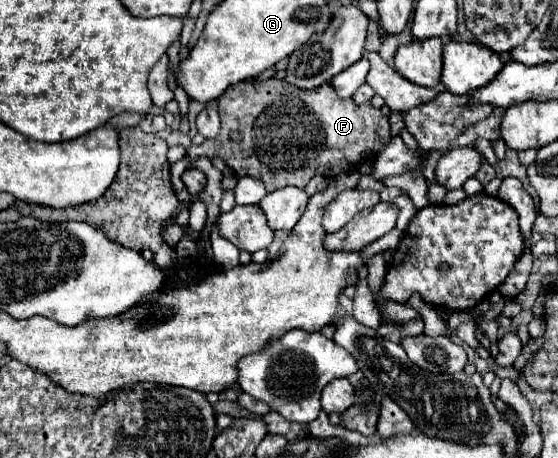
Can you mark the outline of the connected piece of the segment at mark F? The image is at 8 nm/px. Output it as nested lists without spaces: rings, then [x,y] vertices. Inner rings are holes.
[[[267,79],[267,81],[243,81],[237,85],[231,85],[223,97],[219,99],[219,115],[221,115],[221,129],[217,137],[205,139],[201,145],[191,145],[187,151],[189,155],[205,155],[213,157],[219,155],[237,177],[249,175],[259,181],[263,181],[267,191],[277,191],[281,187],[293,185],[293,187],[305,187],[309,179],[315,175],[325,177],[337,177],[341,173],[349,173],[359,167],[363,157],[377,155],[385,149],[385,145],[391,141],[389,135],[389,123],[387,115],[373,107],[369,101],[363,105],[355,105],[353,99],[341,99],[337,97],[335,89],[325,85],[319,85],[313,91],[297,89],[295,85],[289,85],[281,79]],[[231,131],[241,131],[243,139],[239,143],[229,139]]]

